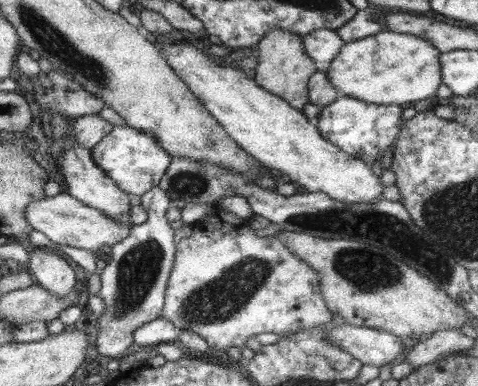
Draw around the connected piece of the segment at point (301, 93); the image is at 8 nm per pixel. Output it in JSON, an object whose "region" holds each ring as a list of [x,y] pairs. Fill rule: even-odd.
{"region":[[[271,30],[266,37],[258,43],[257,52],[259,57],[256,64],[254,81],[259,86],[271,91],[271,94],[279,95],[286,99],[291,106],[303,110],[310,102],[309,80],[317,72],[315,61],[307,55],[304,38],[291,33],[291,30]]]}

